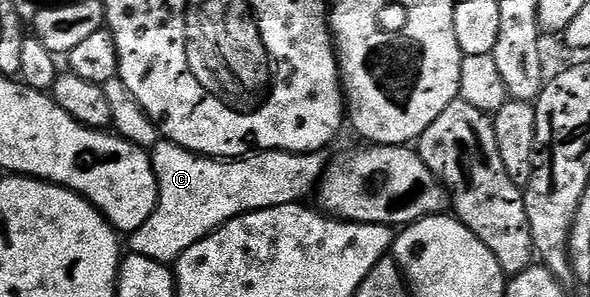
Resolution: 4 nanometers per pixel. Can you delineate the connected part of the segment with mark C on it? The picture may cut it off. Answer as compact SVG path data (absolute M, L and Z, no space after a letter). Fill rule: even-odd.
M161 139L150 150L154 174L158 182L158 202L154 214L146 218L146 222L131 233L131 251L137 256L145 256L160 264L171 265L194 242L206 238L216 228L221 228L239 216L248 212L273 208L274 206L297 203L317 187L327 167L327 157L323 153L292 153L282 151L257 151L235 160L218 160L210 156L197 156L182 146Z

